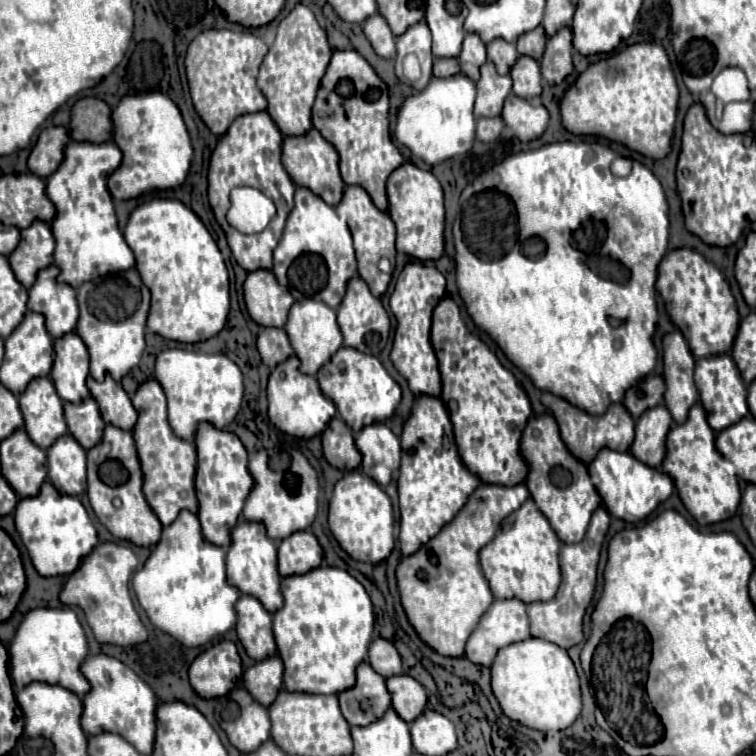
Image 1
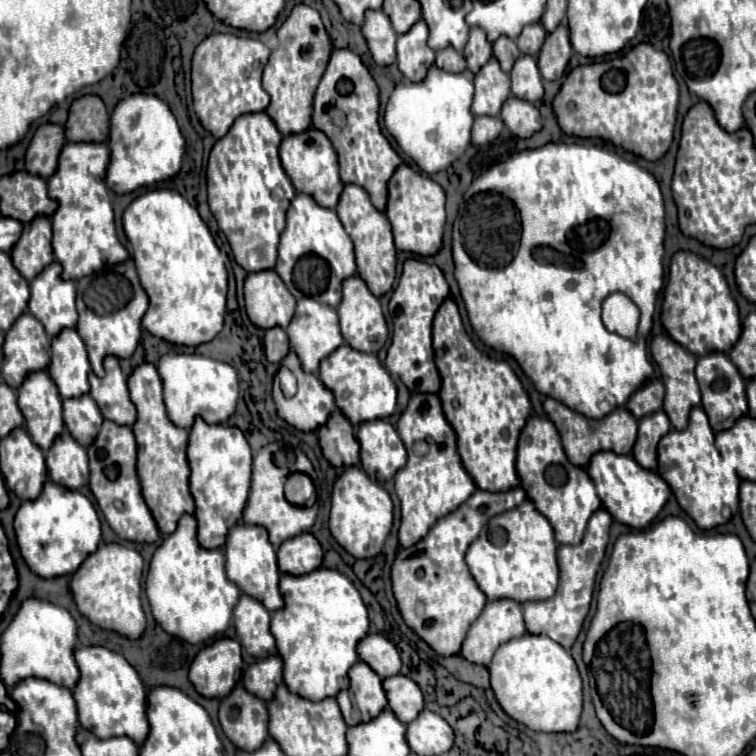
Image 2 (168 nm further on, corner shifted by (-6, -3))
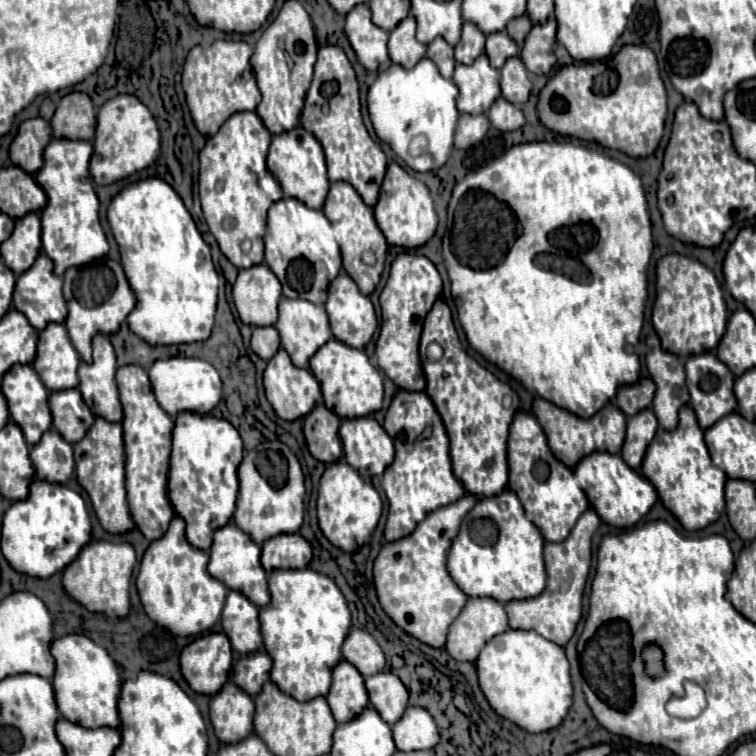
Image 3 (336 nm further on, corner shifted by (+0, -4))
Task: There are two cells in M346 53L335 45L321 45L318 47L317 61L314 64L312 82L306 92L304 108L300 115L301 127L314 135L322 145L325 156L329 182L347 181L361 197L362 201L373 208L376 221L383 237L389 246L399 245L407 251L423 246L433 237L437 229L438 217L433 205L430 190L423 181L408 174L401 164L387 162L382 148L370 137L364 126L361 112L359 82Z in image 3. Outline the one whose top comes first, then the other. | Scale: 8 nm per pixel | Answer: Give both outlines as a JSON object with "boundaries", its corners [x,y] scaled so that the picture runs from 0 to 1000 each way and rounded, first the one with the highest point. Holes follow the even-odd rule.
{"boundaries":[[[[422,61],[396,164],[426,192],[435,241],[459,239],[471,250],[479,266],[493,275],[500,266],[513,214],[505,196],[495,188],[481,167],[476,149],[475,108],[468,94],[450,62]]],[[[522,214],[512,217],[500,266],[493,272],[493,282],[495,291],[515,325],[528,324],[538,332],[545,332],[566,320],[573,313],[581,292],[566,247],[560,239],[540,230],[530,217]]]]}

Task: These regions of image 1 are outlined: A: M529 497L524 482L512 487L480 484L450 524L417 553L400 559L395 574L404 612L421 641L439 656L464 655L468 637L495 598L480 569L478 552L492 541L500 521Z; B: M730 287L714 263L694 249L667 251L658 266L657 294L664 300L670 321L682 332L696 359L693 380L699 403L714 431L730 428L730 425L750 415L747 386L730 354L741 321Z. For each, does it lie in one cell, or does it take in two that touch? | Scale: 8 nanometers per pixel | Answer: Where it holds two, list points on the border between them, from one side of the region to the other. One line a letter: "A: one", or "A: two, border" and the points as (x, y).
A: one
B: two, border (729, 353), (716, 353), (696, 359)

